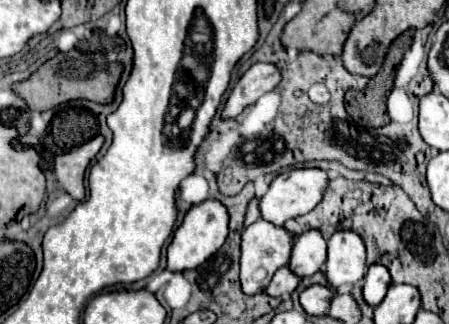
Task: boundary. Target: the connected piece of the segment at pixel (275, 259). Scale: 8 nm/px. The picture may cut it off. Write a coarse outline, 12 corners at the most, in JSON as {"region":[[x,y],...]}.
{"region":[[258,219],[242,233],[240,283],[246,295],[268,287],[288,265],[292,235]]}

